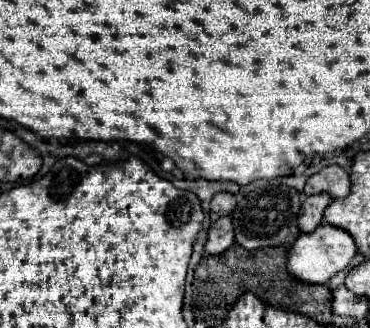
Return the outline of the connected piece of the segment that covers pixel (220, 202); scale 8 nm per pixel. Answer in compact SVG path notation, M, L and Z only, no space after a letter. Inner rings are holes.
M217 193L211 199L211 221L217 221L219 217L229 215L235 205L237 205L237 201L231 193Z

